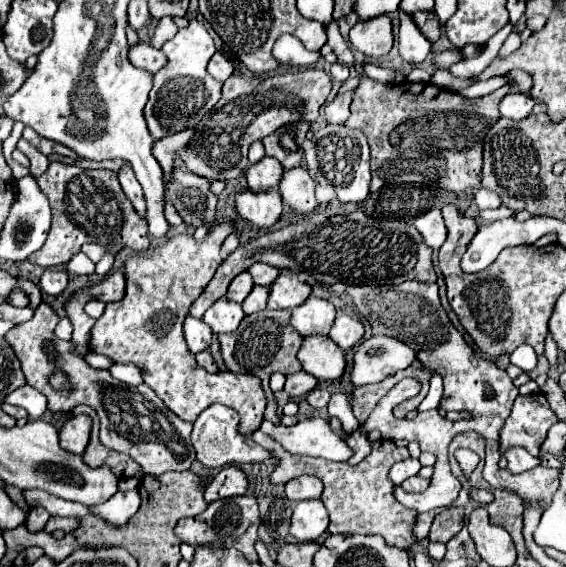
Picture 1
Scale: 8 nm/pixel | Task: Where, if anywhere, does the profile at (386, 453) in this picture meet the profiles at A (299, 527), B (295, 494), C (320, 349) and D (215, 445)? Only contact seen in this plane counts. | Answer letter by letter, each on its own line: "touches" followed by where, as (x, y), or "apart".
A: touches (327, 512)
B: touches (313, 476)
C: apart
D: touches (262, 445)

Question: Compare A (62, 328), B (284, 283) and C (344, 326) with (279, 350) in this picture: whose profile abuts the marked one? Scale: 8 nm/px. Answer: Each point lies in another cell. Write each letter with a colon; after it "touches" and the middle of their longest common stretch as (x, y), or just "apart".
A: apart
B: touches (278, 309)
C: apart

